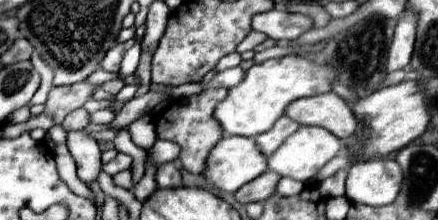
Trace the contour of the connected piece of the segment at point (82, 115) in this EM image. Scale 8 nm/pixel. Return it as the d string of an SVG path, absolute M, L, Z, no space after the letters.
M81 107L69 113L61 125L65 127L65 131L73 131L73 129L85 129L89 123L91 123L91 113Z

